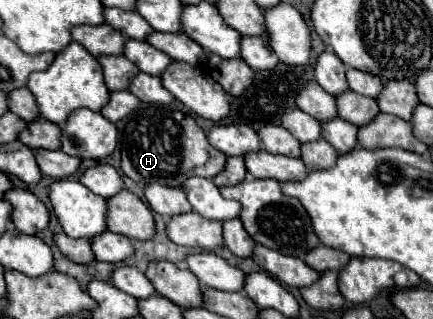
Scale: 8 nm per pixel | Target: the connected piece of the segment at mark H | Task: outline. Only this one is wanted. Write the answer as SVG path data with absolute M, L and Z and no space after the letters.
M141 105L137 111L117 123L121 145L121 169L137 185L159 183L167 187L183 189L183 183L191 177L213 179L225 169L227 157L213 149L205 131L195 123L191 115L159 105Z

